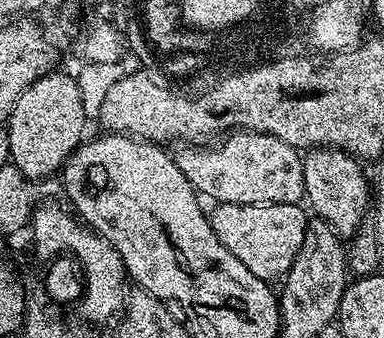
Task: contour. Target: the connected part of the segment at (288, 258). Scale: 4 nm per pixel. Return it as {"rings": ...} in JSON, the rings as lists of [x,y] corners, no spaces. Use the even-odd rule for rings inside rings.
{"rings":[[[272,203],[271,205],[223,205],[213,206],[214,213],[209,214],[209,221],[220,243],[260,279],[271,283],[285,278],[293,261],[304,243],[308,222],[308,213],[301,204]]]}

